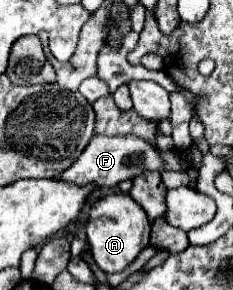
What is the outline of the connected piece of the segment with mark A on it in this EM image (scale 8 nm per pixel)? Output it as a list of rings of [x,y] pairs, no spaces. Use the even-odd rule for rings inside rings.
[[[110,193],[98,199],[90,207],[90,219],[84,229],[94,261],[106,273],[124,271],[124,267],[128,267],[136,259],[136,255],[144,247],[148,247],[150,239],[150,221],[146,217],[146,211],[136,205],[136,201],[126,193]]]

